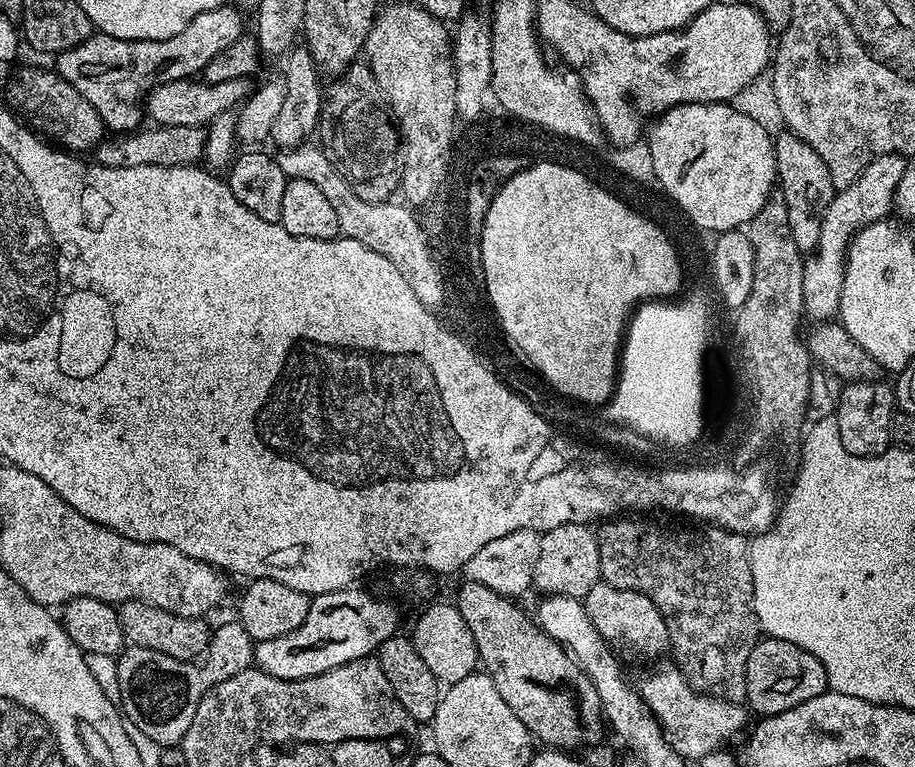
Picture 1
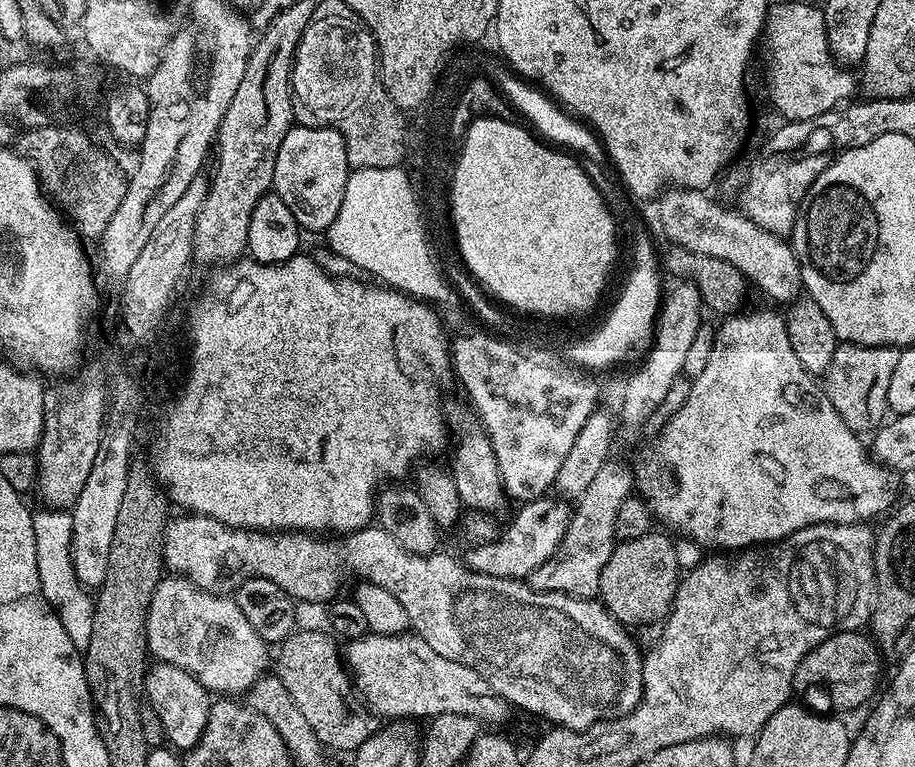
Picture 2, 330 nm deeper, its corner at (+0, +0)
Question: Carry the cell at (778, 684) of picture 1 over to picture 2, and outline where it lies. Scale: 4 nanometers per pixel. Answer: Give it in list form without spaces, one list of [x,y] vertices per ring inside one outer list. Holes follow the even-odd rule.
[[[863,631],[835,632],[804,655],[796,667],[795,683],[817,684],[818,687],[825,688],[828,691],[828,700],[837,708],[837,713],[852,712],[877,695],[876,683],[880,680],[880,663],[882,657],[879,648]]]

